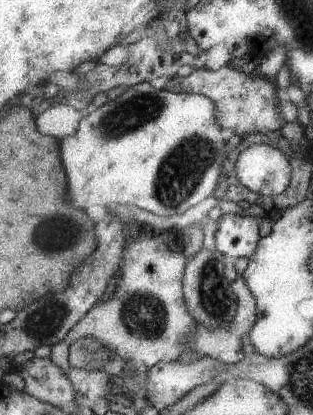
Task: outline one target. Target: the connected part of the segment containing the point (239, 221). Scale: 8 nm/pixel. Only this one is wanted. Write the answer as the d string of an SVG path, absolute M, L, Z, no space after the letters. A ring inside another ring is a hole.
M226 208L216 220L215 250L230 260L251 256L260 237L260 220L259 217L235 215L232 209Z

